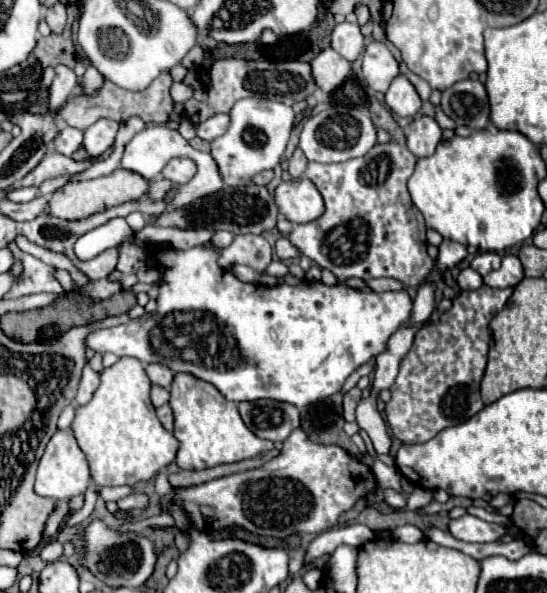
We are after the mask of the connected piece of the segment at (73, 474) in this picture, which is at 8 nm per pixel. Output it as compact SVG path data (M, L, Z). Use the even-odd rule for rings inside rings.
M63 429L63 431L57 431L51 441L47 443L47 449L39 461L39 467L37 467L37 481L35 481L35 491L39 495L47 495L47 497L55 497L59 499L59 505L57 509L49 515L47 523L45 523L45 531L43 535L51 535L55 537L57 531L61 529L65 517L69 515L69 497L71 495L79 495L79 493L85 493L87 485L91 481L91 473L89 473L89 465L87 465L87 457L85 453L79 449L77 441L75 441L75 435L73 435L73 429Z

